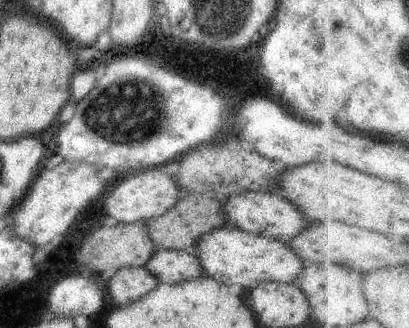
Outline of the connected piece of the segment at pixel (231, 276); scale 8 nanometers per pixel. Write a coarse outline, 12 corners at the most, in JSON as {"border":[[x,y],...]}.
{"border":[[226,225],[192,253],[236,290],[295,283],[305,265],[282,240]]}

